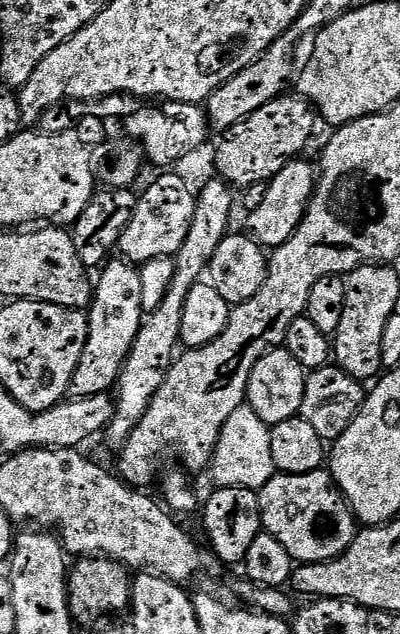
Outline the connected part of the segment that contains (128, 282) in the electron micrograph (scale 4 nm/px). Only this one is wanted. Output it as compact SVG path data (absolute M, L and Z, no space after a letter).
M117 256L105 263L100 274L101 279L98 277L95 282L93 304L87 311L87 344L83 348L83 356L79 356L75 376L71 376L68 392L70 399L107 394L116 387L143 321L143 280L140 269Z

